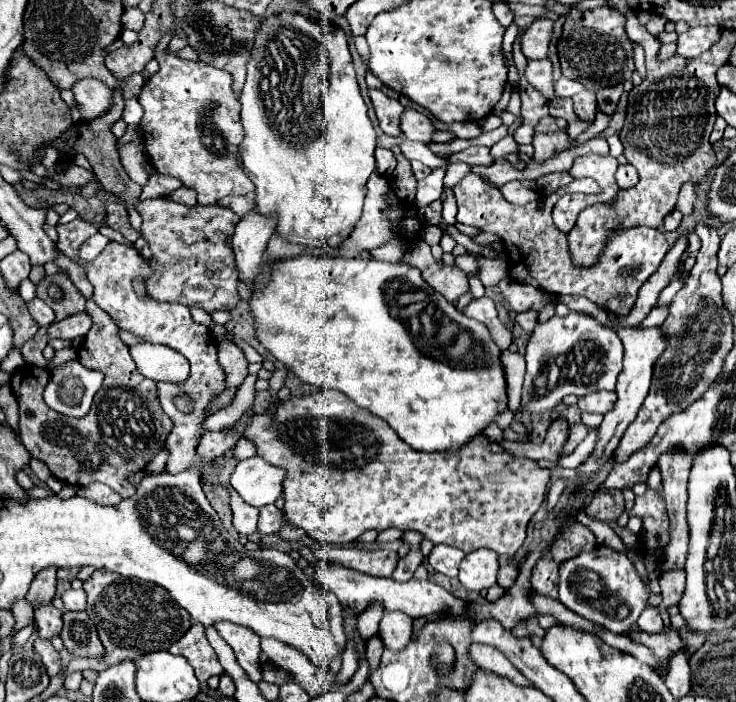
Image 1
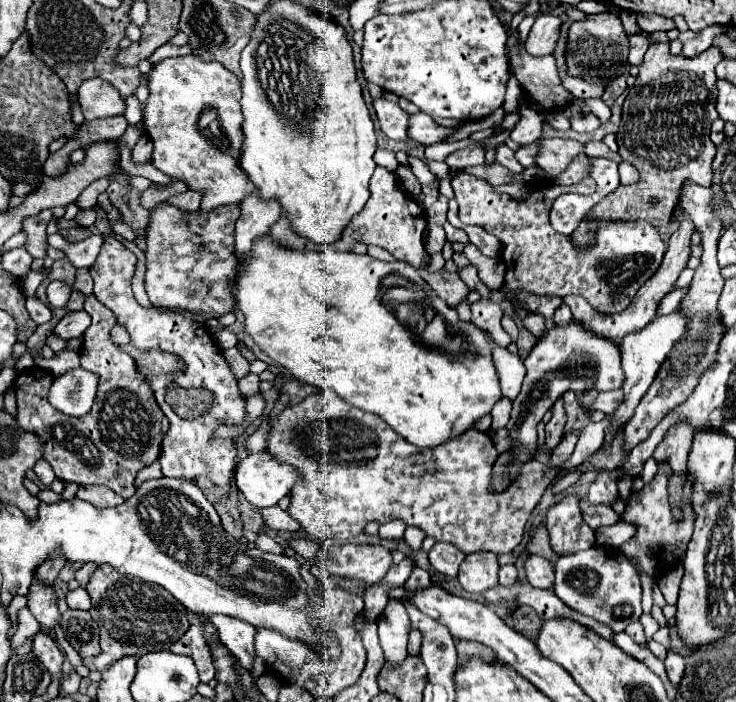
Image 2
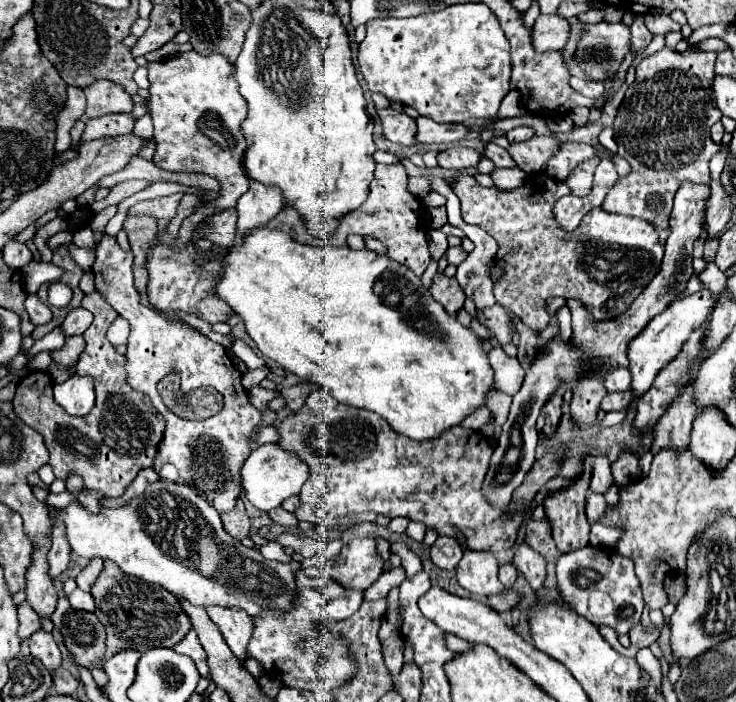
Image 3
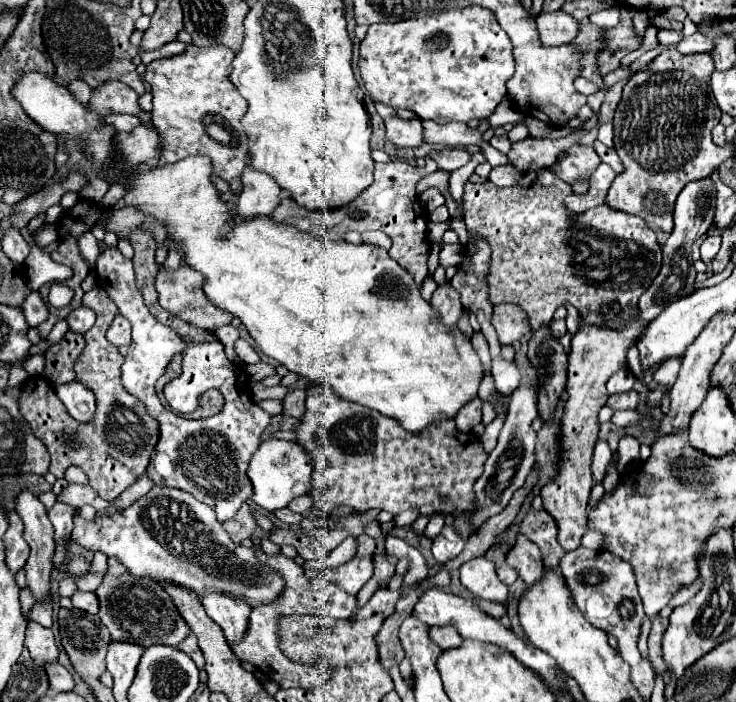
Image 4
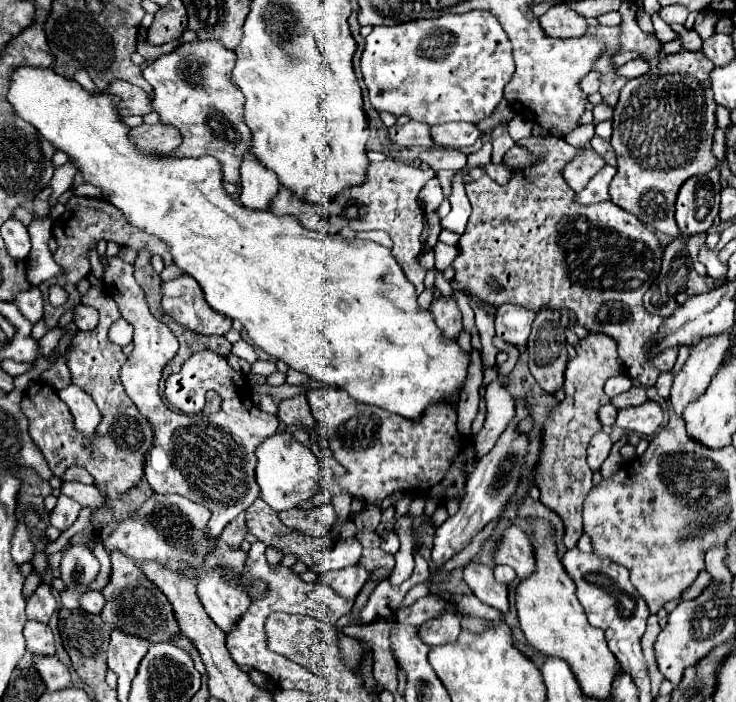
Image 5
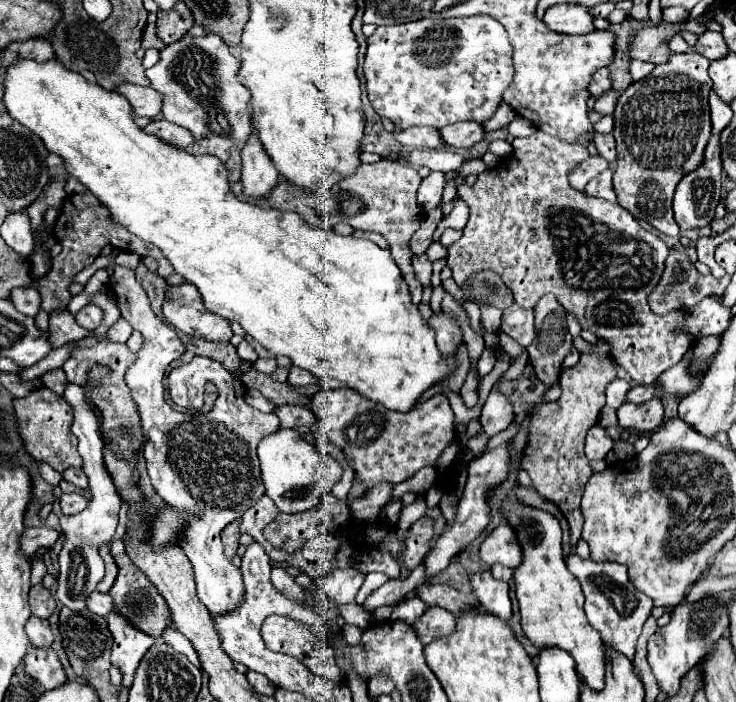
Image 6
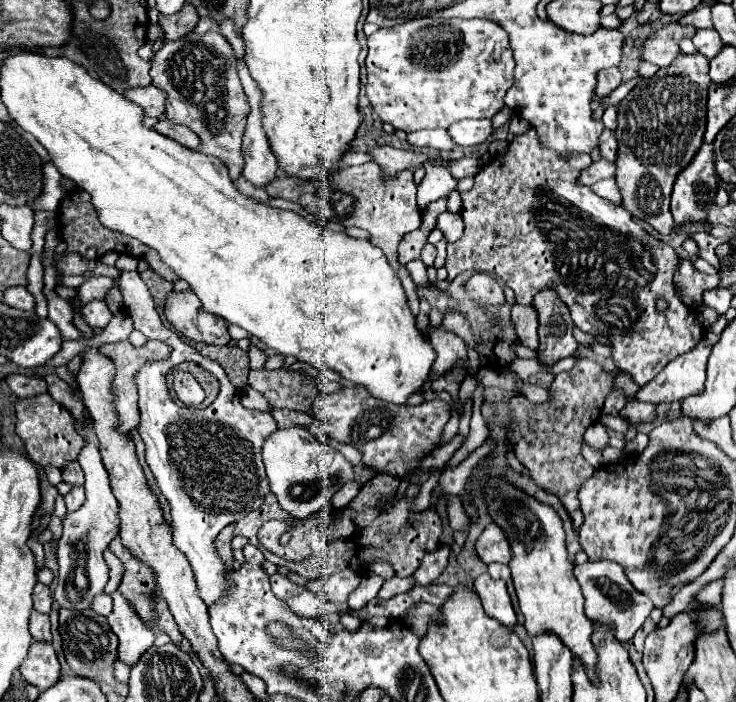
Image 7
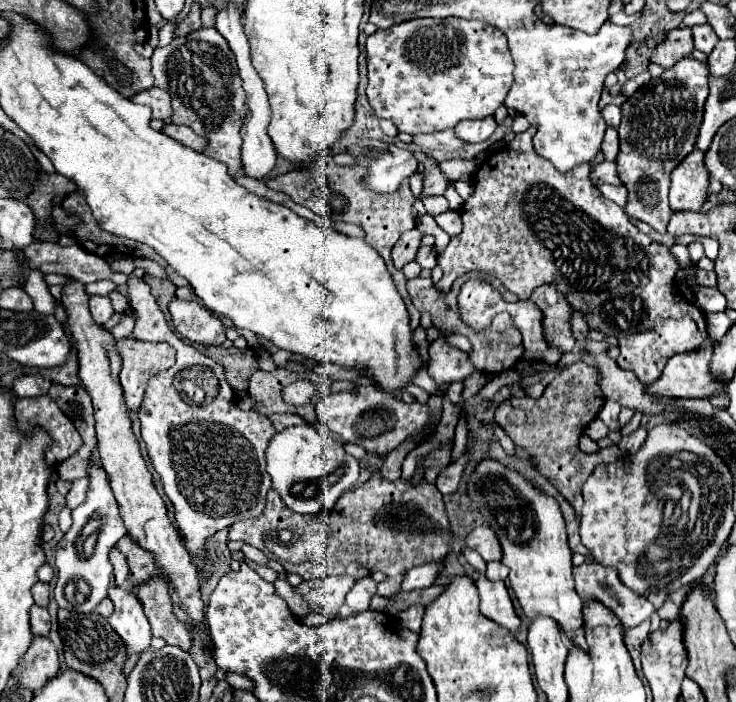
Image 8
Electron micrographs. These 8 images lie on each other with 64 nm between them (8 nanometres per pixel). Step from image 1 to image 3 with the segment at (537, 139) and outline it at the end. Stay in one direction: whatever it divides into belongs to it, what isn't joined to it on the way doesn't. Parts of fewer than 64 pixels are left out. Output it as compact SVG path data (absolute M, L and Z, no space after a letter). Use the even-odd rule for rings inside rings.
M564 142L560 152L544 166L544 172L552 178L566 180L578 164L590 160L594 154L596 150L592 146L578 144L578 142Z

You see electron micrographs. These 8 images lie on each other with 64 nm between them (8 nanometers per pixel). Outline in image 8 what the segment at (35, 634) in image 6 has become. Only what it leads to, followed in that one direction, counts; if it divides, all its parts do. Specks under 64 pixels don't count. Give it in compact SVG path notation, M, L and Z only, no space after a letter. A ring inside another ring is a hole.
M34 604L30 608L30 628L32 628L32 634L36 636L48 636L48 630L50 630L50 616L48 616L48 610Z

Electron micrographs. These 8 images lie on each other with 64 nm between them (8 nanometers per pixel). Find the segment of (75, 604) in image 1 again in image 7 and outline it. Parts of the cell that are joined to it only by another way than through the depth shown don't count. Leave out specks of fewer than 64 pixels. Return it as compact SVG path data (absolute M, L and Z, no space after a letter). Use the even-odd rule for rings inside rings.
M110 594L96 596L94 602L92 602L92 610L98 612L98 614L102 614L102 616L108 616L112 612L112 598L110 598Z

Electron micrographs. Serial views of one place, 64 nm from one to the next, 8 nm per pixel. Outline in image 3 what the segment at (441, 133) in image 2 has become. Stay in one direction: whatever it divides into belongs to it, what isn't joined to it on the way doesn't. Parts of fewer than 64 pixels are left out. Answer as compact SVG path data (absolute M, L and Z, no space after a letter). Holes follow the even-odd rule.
M420 116L418 120L418 142L448 146L460 140L478 140L480 132L466 128L464 124L438 124L430 118Z

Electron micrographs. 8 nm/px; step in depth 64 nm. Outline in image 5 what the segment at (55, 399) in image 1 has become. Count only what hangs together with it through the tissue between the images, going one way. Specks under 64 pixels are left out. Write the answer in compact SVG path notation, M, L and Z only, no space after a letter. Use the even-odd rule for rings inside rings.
M74 384L60 390L58 396L68 404L74 416L74 428L86 438L86 444L92 446L92 442L96 440L96 426L100 424L100 412L94 400Z

